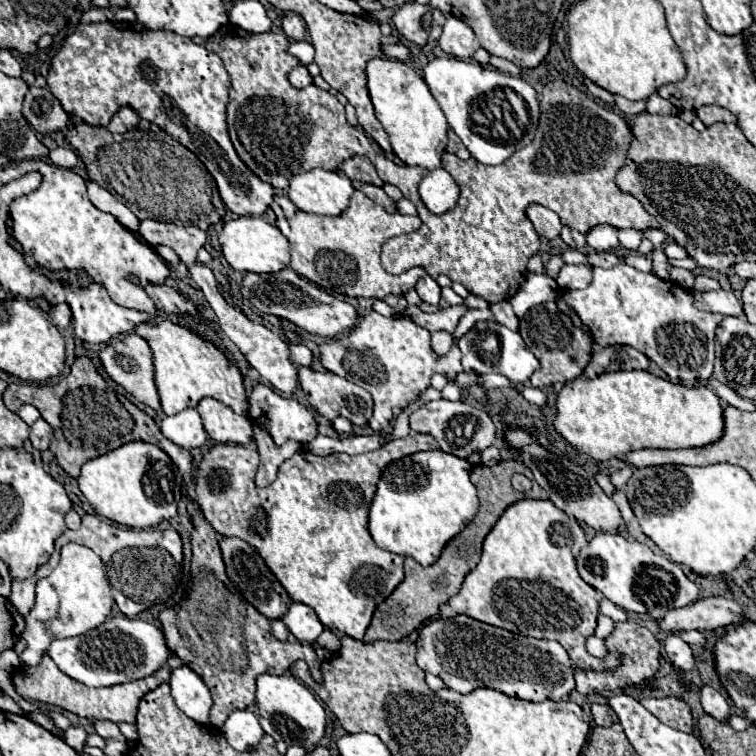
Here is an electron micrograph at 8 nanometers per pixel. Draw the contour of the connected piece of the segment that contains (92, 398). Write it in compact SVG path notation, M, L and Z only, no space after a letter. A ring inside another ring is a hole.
M77 357L75 363L71 365L69 375L61 381L61 385L59 383L55 383L55 385L9 383L9 387L3 393L3 401L11 411L17 411L25 403L35 405L41 411L41 417L47 419L47 423L55 431L51 451L53 451L57 463L71 477L79 475L79 469L85 461L89 461L97 455L103 455L107 451L113 451L115 447L121 447L123 443L143 439L143 441L155 443L173 459L173 463L179 467L181 475L185 477L187 489L191 489L193 457L185 449L181 449L175 443L171 443L169 439L165 439L163 433L159 431L159 427L155 425L155 421L149 415L145 415L143 411L139 411L129 399L127 399L127 403L121 403L119 397L115 395L115 391L97 373L97 369L89 357ZM57 397L61 397L61 403L63 403L61 415L57 415Z

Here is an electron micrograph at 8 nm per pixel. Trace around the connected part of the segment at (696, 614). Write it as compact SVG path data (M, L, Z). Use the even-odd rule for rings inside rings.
M709 597L699 599L687 607L669 611L661 621L663 631L679 633L679 631L705 631L705 629L721 629L731 623L741 623L745 619L743 609L729 599Z

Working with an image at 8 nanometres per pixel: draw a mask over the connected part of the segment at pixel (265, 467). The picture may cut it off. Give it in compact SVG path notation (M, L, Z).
M254 424L253 426L254 441L257 445L257 451L260 455L260 466L255 476L255 483L258 487L264 488L275 481L275 475L277 475L277 469L279 465L289 459L295 451L301 449L299 443L295 441L287 441L285 445L277 447L273 443L273 439L263 431L260 427Z

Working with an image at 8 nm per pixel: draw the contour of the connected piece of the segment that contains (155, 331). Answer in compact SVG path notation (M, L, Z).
M169 319L149 321L137 325L135 333L143 337L153 353L155 385L165 415L175 415L187 407L197 407L205 397L213 397L239 415L247 415L247 397L241 371L227 361L227 357L213 345L191 333L187 327L171 323Z

